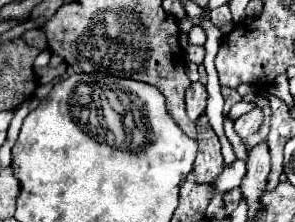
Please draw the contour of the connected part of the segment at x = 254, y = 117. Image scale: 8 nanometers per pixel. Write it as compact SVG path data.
M259 107L235 119L235 131L239 137L249 137L251 133L257 133L261 125L263 125L263 111Z

